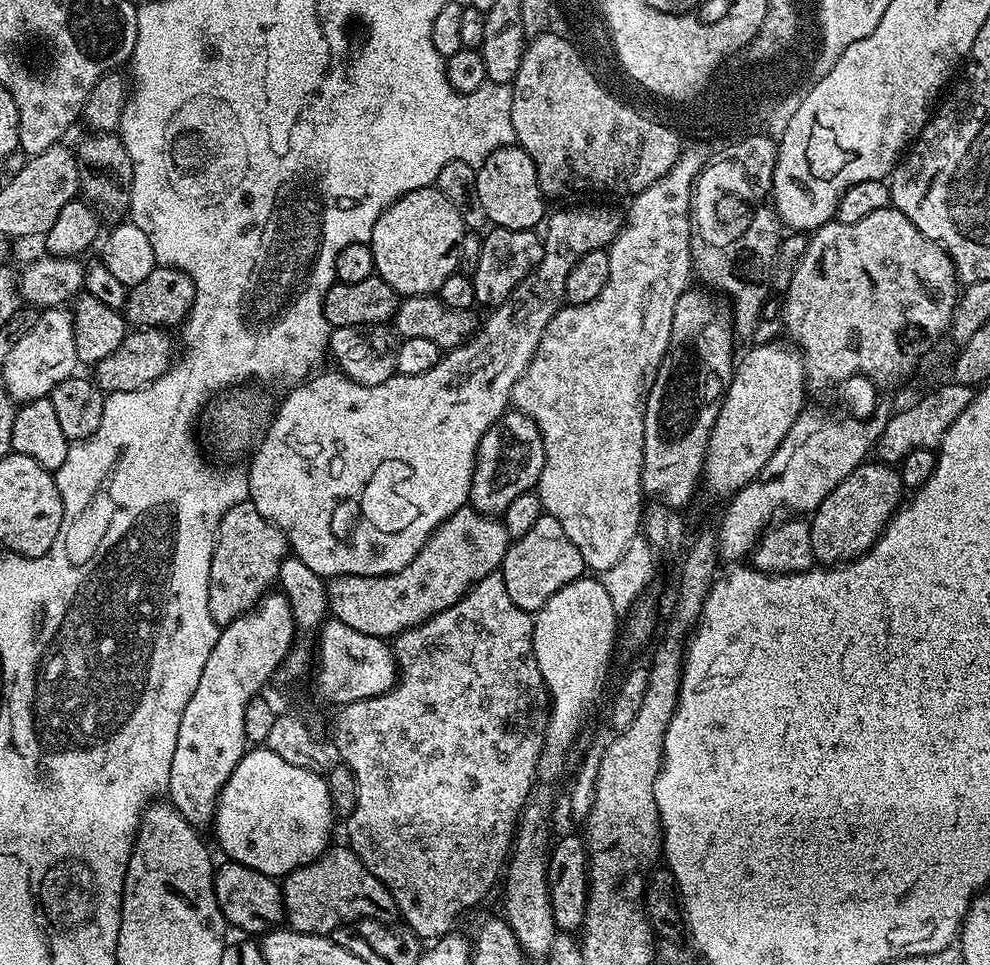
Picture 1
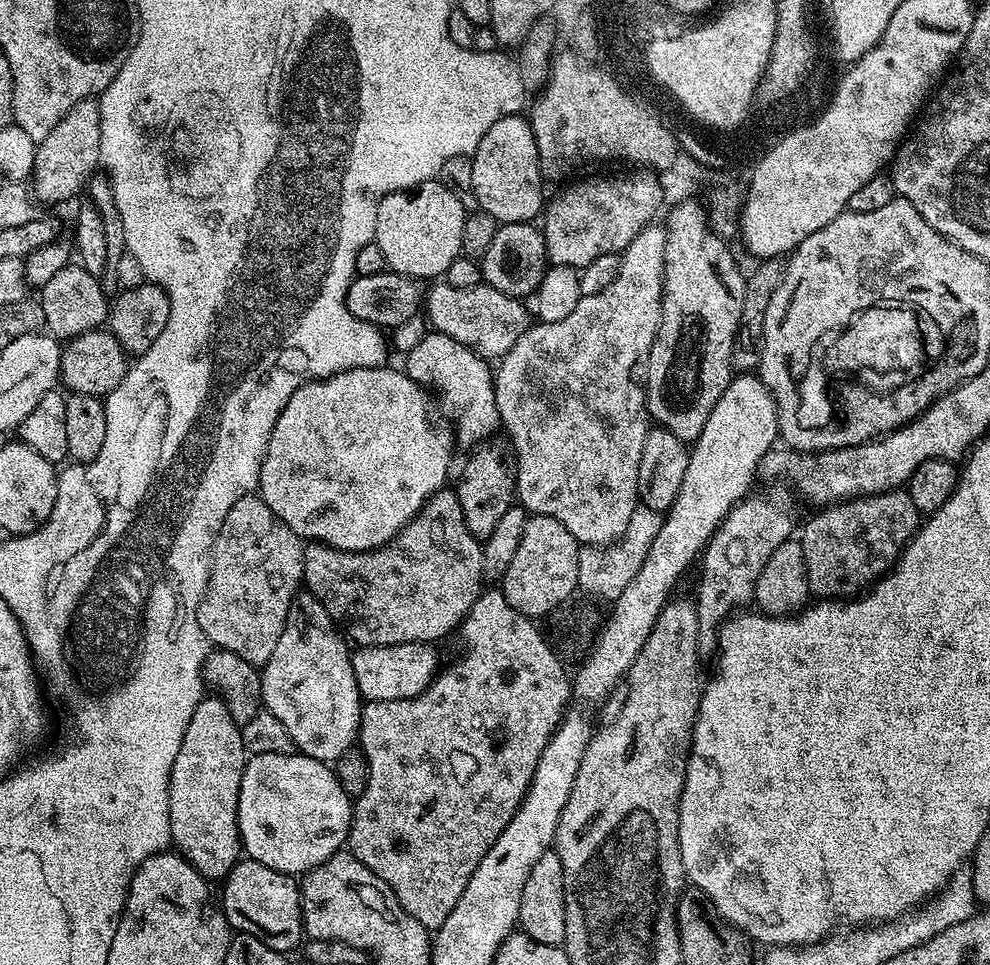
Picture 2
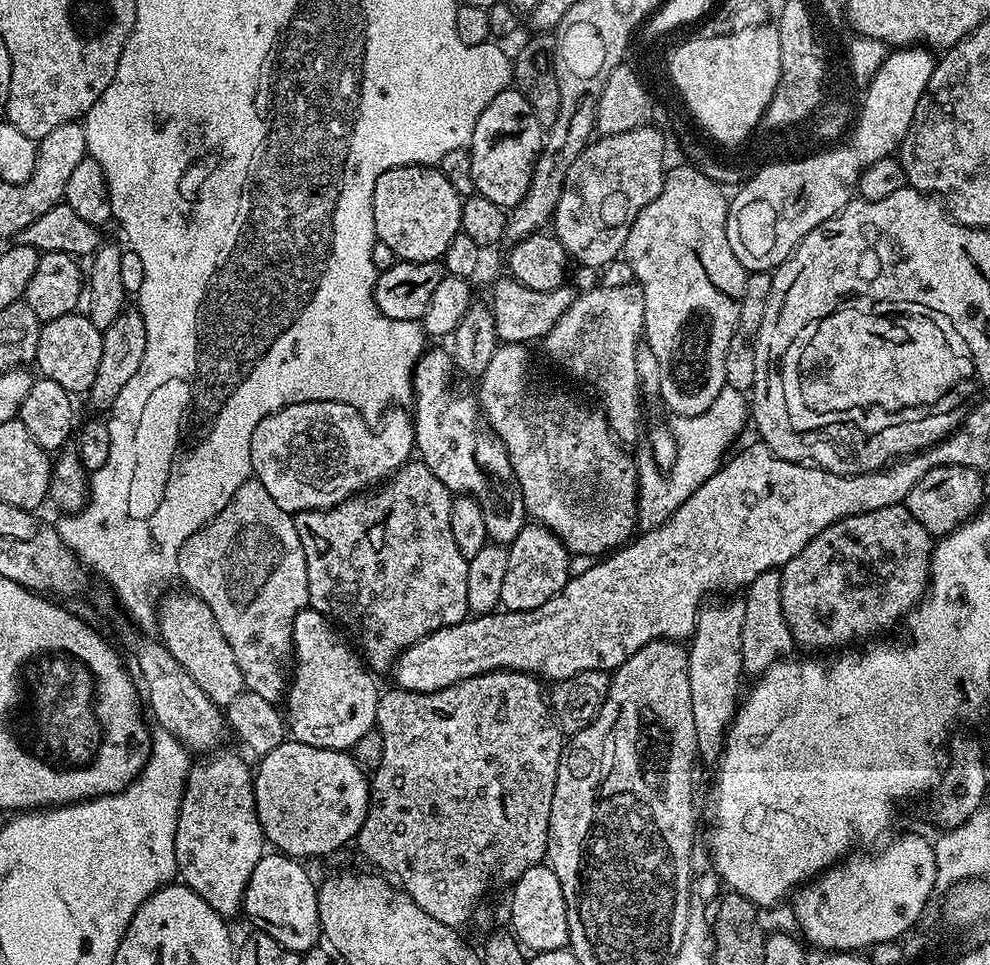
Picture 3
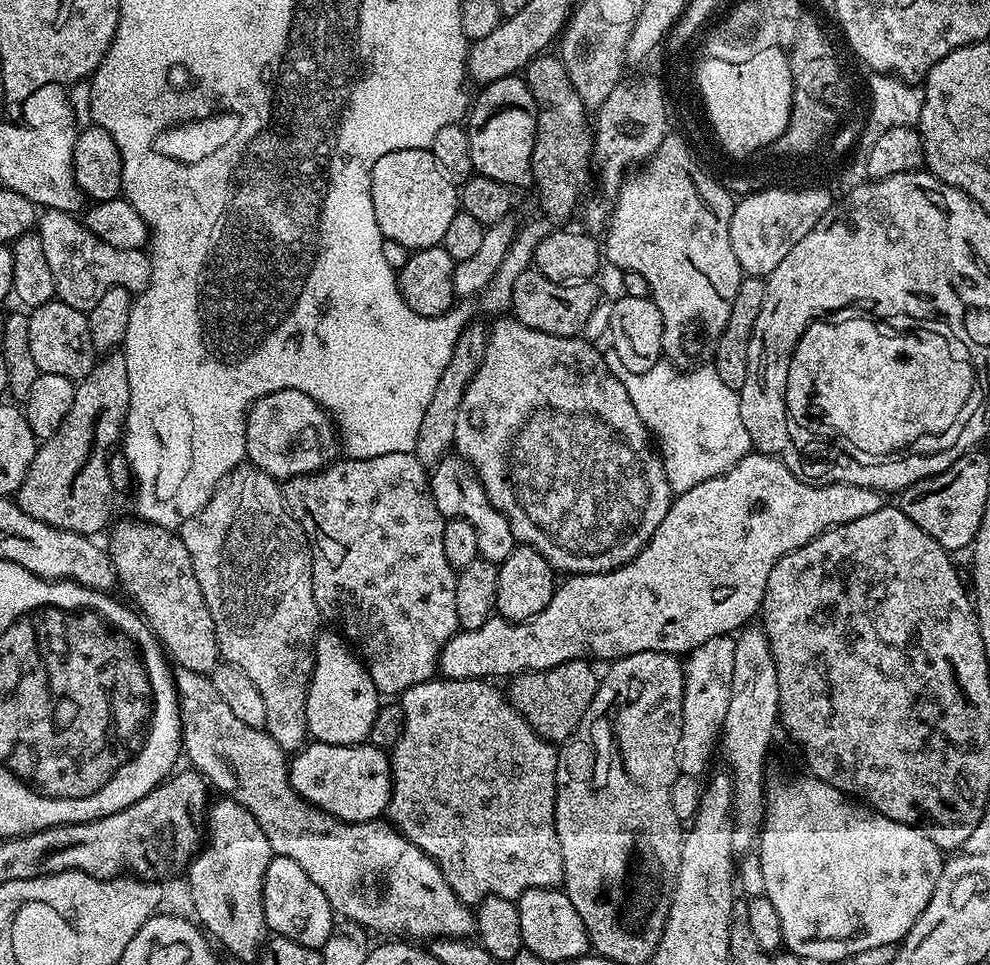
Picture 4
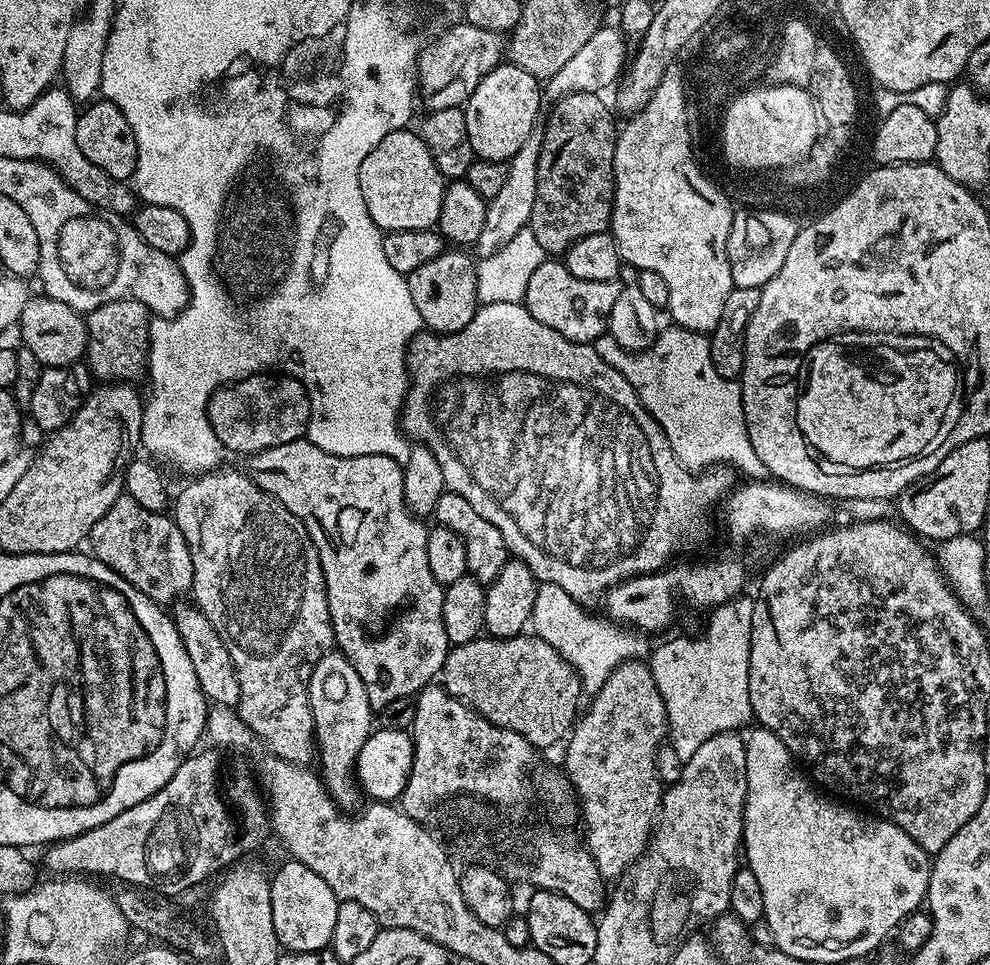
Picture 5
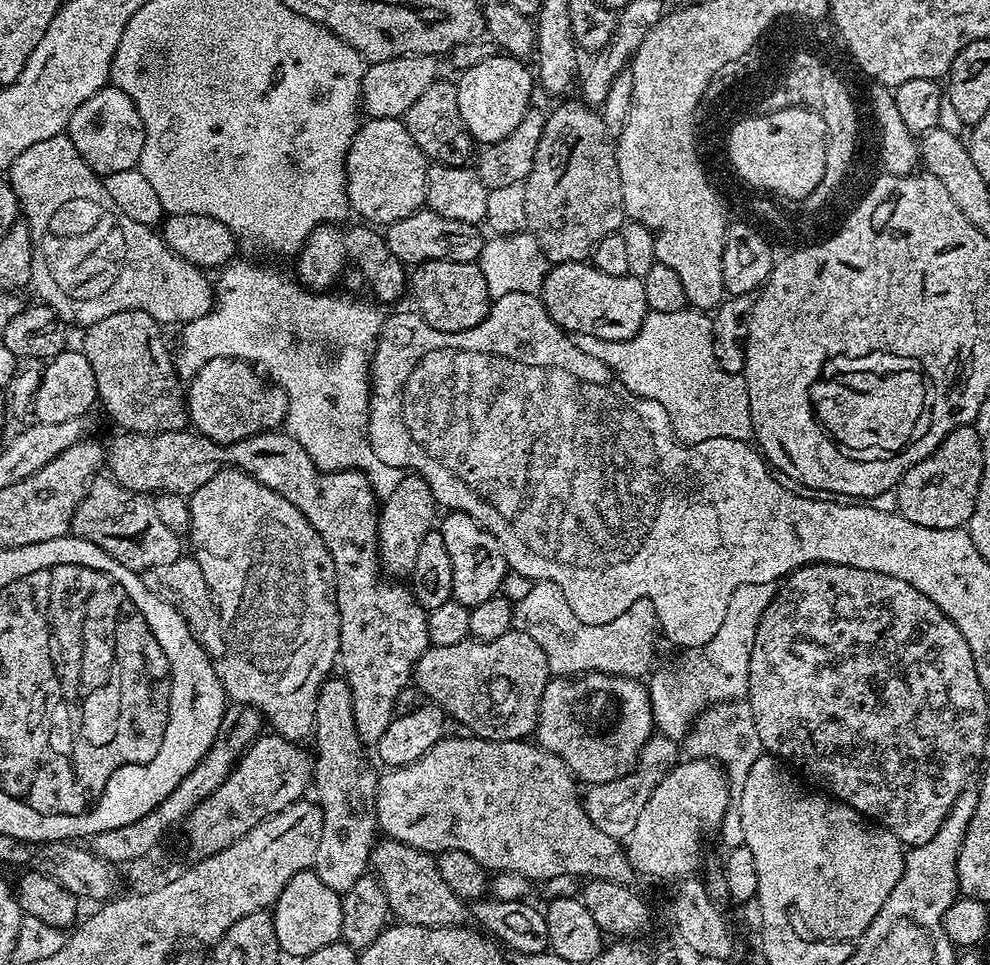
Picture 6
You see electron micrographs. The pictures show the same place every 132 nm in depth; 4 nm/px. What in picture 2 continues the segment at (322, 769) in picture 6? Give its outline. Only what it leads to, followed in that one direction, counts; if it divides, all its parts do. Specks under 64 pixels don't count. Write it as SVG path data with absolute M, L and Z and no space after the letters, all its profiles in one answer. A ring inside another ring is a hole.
M301 590L290 602L282 638L260 672L263 707L286 726L295 751L315 760L335 762L342 750L358 740L362 697L347 646L326 606L311 592Z

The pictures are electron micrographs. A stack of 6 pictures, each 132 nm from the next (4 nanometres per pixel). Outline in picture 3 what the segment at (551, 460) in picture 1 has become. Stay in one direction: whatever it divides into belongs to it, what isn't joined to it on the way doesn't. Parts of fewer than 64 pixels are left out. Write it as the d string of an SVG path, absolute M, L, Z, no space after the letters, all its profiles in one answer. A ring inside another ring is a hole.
M633 282L627 284L626 286L617 286L615 288L602 288L597 286L588 291L581 291L579 295L573 299L570 310L566 310L566 314L562 314L562 318L558 318L558 322L554 322L554 326L552 329L550 329L550 331L548 331L548 333L545 334L542 341L542 347L548 351L549 358L552 359L558 367L565 368L565 370L568 371L569 374L572 375L576 380L585 380L585 382L588 383L598 395L600 395L601 402L599 401L599 403L602 405L604 417L608 420L608 427L612 435L615 436L616 439L620 441L621 445L624 446L629 446L628 444L635 442L636 427L638 427L640 424L640 406L642 407L642 397L640 393L637 367L635 366L635 354L639 347L643 331L644 295L642 294L639 284Z

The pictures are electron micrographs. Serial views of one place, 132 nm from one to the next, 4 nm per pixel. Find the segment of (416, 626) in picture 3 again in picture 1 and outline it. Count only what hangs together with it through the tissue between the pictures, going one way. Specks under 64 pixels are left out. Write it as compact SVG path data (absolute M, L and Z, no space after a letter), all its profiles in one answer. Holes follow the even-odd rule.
M471 506L459 508L450 518L446 518L432 531L432 535L418 550L418 554L402 570L389 576L334 576L327 581L328 606L331 615L346 626L362 634L381 638L395 638L401 632L410 630L429 620L434 614L454 606L468 593L472 585L497 571L504 563L510 537L499 519L475 512Z

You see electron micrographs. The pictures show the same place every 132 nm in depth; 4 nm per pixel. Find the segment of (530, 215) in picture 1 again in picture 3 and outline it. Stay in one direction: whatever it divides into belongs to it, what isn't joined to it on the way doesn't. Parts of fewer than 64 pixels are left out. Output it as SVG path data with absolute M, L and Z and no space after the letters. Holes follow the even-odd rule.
M512 86L500 91L498 98L494 98L494 102L490 102L490 106L478 114L478 122L474 126L470 145L470 170L476 192L482 198L490 198L490 202L505 210L511 210L521 202L530 187L531 175L534 174L536 159L544 145L545 133L540 119L521 92Z

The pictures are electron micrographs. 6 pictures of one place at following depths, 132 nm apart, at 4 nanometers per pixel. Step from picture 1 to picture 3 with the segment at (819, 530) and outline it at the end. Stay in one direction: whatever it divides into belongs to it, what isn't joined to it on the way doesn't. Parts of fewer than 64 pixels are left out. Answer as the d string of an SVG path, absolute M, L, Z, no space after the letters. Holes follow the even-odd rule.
M895 504L894 506L882 506L882 510L870 510L866 514L854 514L853 516L847 516L842 518L838 522L834 522L834 526L826 526L826 530L822 530L822 534L818 534L814 539L812 539L809 544L802 546L802 550L798 554L794 554L794 558L790 558L790 562L786 562L779 569L780 581L782 582L782 614L786 618L786 626L790 626L790 634L792 635L793 641L797 645L800 644L804 648L836 648L835 650L843 649L845 646L852 646L856 639L859 636L868 636L864 638L876 638L881 634L884 634L884 631L887 628L892 628L896 623L901 623L902 618L907 617L908 613L924 599L929 587L930 587L930 573L932 571L932 550L934 547L934 537L926 531L922 526L922 522L918 522L918 518L914 518L914 514L910 514L910 510L904 504Z

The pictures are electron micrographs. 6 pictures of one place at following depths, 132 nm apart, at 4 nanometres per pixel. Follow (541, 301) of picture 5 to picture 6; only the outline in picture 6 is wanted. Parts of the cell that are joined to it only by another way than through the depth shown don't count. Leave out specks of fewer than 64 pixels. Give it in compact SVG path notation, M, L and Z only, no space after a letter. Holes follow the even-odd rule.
M582 260L551 265L544 279L542 299L554 323L565 332L590 334L603 340L636 336L650 311L641 277L606 274Z

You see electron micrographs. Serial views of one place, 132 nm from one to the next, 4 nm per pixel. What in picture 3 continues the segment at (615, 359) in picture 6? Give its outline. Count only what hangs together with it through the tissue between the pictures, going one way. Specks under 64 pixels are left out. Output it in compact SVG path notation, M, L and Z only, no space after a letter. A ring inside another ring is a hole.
M727 386L702 414L672 416L670 429L677 443L677 458L672 468L663 472L652 462L641 463L638 468L639 527L644 530L656 528L666 518L670 518L670 514L674 514L674 510L678 510L678 506L682 506L682 502L686 502L686 498L690 498L690 494L694 494L694 490L698 490L698 486L710 478L710 474L719 470L729 455L728 447L735 442L736 435L749 420L750 404L745 393Z

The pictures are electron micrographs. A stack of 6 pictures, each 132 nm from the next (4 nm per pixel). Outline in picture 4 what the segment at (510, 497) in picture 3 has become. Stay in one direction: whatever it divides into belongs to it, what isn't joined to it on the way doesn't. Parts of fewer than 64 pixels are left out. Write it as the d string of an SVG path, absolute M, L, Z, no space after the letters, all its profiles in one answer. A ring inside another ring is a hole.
M447 454L442 457L431 469L430 483L434 506L438 506L445 518L461 516L466 522L470 522L470 526L474 526L475 532L478 533L479 559L489 560L499 566L503 560L510 558L518 543L510 530L510 522L506 522L502 513L492 505L482 482L463 456Z

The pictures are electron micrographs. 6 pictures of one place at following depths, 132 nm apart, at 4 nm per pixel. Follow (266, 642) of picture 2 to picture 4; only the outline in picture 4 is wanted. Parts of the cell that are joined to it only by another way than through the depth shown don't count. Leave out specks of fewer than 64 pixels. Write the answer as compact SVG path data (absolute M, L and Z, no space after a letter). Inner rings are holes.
M241 466L221 482L214 490L214 494L202 506L202 510L194 518L185 520L178 529L181 542L190 550L190 558L194 562L194 574L198 578L198 586L202 586L202 598L206 598L206 606L210 610L210 618L216 623L216 637L220 647L221 657L227 663L232 664L258 689L262 694L262 703L266 706L266 722L263 729L278 742L280 749L285 754L295 754L304 747L309 739L308 723L306 722L306 698L308 697L308 683L312 680L312 661L316 647L316 634L321 631L322 617L320 607L314 602L314 586L312 585L312 545L308 542L308 535L302 530L302 526L289 512L281 485L270 474L266 474L261 468L255 466Z

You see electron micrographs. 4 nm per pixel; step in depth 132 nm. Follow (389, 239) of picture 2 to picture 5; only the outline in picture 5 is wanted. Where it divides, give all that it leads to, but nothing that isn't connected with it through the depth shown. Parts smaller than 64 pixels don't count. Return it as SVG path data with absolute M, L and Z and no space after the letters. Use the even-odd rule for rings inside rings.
M403 128L386 134L386 138L362 158L360 185L370 218L374 218L385 233L435 229L439 225L446 178L438 170L426 142L415 131Z

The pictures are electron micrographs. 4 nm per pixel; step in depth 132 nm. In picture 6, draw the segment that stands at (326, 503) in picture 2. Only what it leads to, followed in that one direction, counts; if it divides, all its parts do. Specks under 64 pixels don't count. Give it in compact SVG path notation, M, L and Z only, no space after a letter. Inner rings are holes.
M212 358L195 369L193 376L196 377L186 388L191 427L199 435L222 445L279 429L288 412L290 416L290 401L279 384L259 374L248 361L234 358Z

